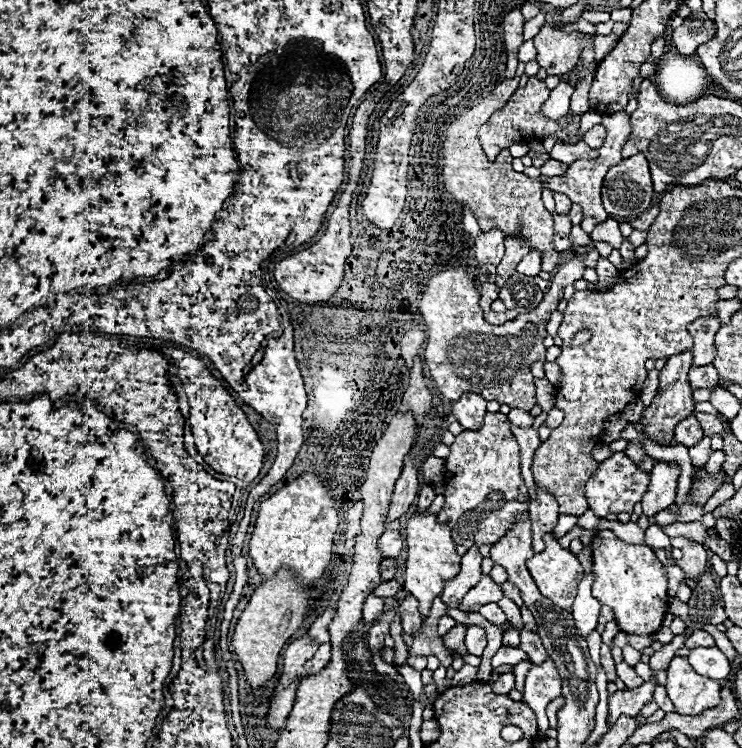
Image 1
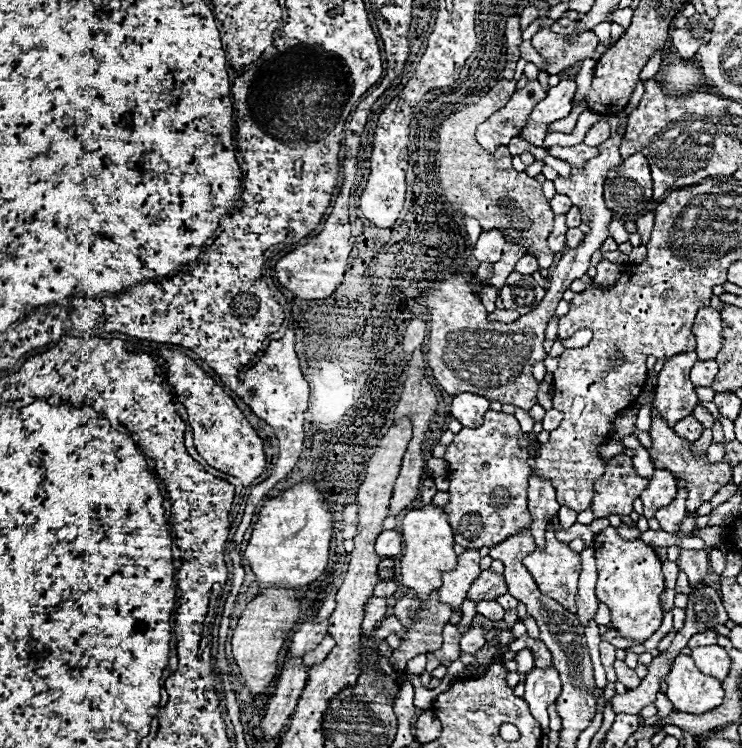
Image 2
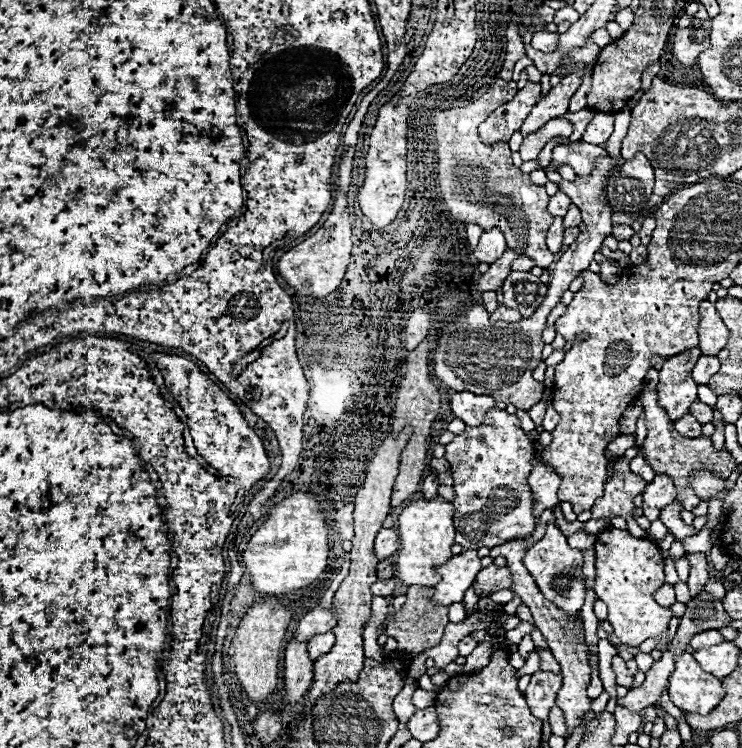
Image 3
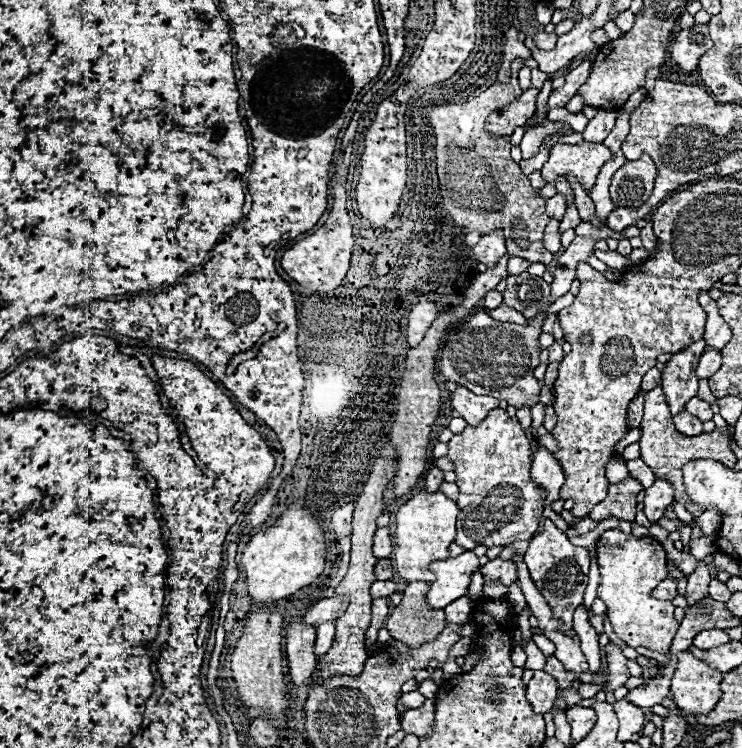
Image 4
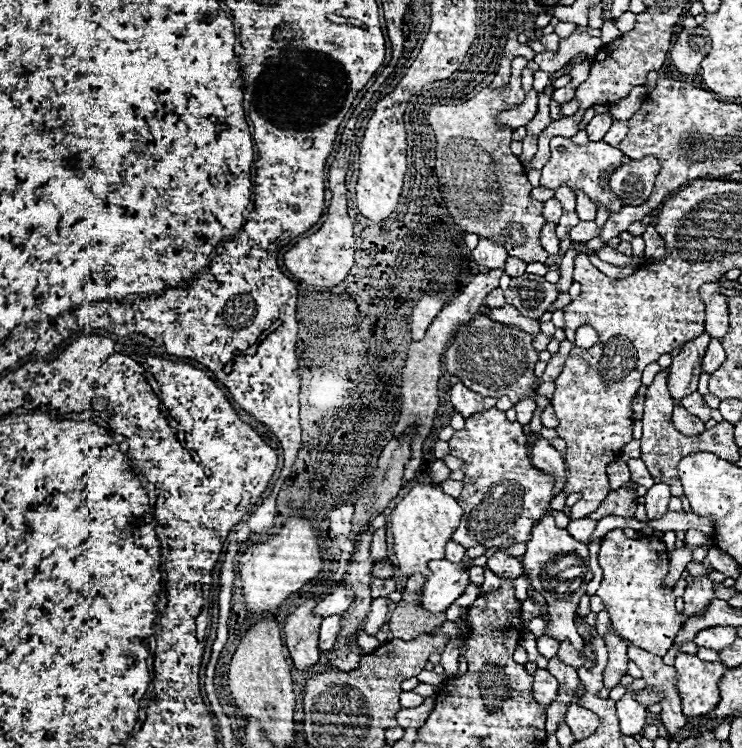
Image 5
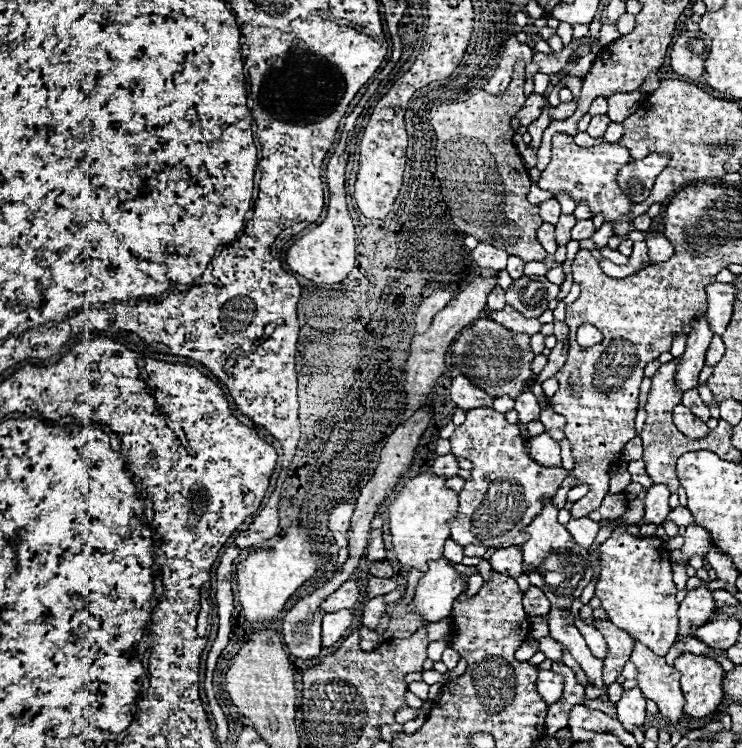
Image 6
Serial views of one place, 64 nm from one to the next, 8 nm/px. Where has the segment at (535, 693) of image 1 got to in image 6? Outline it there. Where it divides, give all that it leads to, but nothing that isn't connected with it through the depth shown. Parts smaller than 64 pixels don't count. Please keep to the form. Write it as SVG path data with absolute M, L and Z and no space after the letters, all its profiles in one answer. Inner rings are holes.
M540 670L536 690L544 702L558 702L558 698L562 696L562 678L550 670Z

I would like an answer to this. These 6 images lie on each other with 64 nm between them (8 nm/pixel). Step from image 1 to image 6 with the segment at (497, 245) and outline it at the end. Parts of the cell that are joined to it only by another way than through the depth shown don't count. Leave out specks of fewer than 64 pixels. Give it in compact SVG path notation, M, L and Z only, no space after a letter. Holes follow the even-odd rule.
M480 242L474 250L472 250L472 260L480 266L480 268L492 268L492 270L504 270L506 268L506 258L508 254L500 248L494 248L488 242Z

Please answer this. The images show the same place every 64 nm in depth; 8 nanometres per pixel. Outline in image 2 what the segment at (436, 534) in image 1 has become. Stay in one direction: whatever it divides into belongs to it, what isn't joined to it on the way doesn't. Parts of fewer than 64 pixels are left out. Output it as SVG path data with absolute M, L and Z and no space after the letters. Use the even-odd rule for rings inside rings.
M430 504L416 510L408 510L402 520L402 536L406 544L406 552L402 558L402 584L414 590L416 596L422 602L426 602L428 596L436 592L438 586L442 584L442 574L450 572L458 562L458 556L454 554L452 548L454 538L444 508L434 508Z

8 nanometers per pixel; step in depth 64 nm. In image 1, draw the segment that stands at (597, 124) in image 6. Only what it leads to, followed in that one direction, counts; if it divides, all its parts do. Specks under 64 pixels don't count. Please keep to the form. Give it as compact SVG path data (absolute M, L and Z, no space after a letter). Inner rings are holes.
M598 124L598 126L590 128L590 130L584 134L584 138L582 138L582 140L584 140L588 146L598 148L598 146L602 146L604 138L606 138L606 130L604 130L604 126L602 126L602 124Z

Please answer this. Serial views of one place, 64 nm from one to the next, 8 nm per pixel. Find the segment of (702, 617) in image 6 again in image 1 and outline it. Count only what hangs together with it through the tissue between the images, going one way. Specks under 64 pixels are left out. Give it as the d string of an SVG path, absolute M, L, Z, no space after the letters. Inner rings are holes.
M684 536L670 538L670 544L674 548L680 548L684 552L684 556L676 564L688 574L688 578L698 578L706 570L706 566L708 566L708 554L706 554L706 550L704 550L702 544L692 542L690 538L684 538Z

